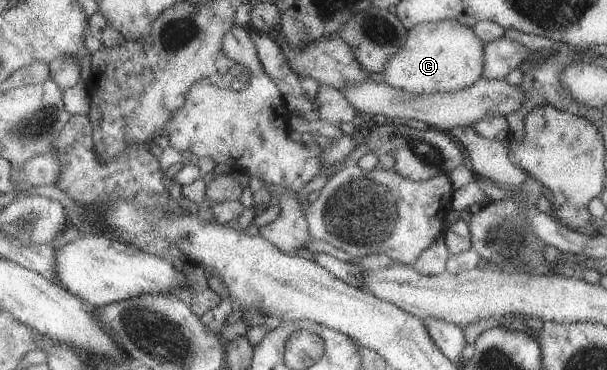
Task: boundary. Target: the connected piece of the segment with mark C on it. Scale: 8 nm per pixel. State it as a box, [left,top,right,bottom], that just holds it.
[382,20,486,94]

